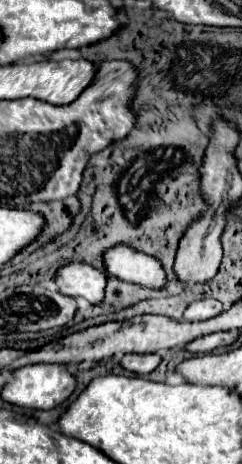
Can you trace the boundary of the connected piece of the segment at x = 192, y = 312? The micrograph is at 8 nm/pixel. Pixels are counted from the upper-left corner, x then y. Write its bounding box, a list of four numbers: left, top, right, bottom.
[184,299,222,321]

